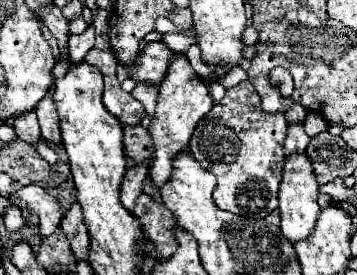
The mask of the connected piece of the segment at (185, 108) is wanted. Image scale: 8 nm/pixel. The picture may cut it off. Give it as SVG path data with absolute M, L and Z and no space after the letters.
M174 54L168 76L160 84L160 96L156 104L156 114L152 118L152 124L148 128L152 140L154 140L154 154L152 154L152 168L150 168L150 182L154 188L162 188L174 170L174 160L178 154L188 150L190 136L196 128L196 124L210 112L212 98L208 92L208 86L204 80L198 78L198 74L192 70L188 58L184 54Z

